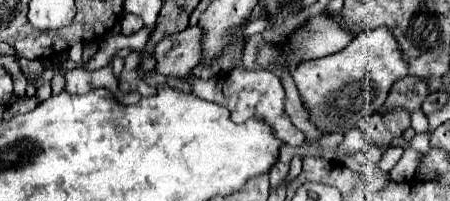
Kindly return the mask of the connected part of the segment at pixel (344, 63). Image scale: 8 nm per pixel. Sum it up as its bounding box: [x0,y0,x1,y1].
[291,28,407,134]

